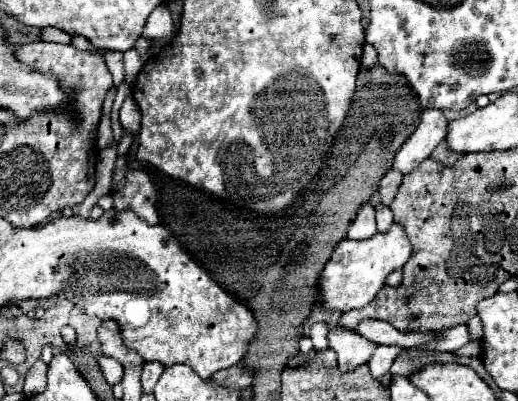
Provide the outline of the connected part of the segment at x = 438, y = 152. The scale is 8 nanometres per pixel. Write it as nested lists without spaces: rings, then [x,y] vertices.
[[[441,141],[437,147],[435,147],[435,151],[433,151],[433,155],[431,155],[433,159],[437,159],[437,161],[441,161],[441,163],[447,163],[447,165],[453,165],[461,155],[459,153],[453,153],[451,149],[449,149],[449,145],[445,145],[445,141]]]

